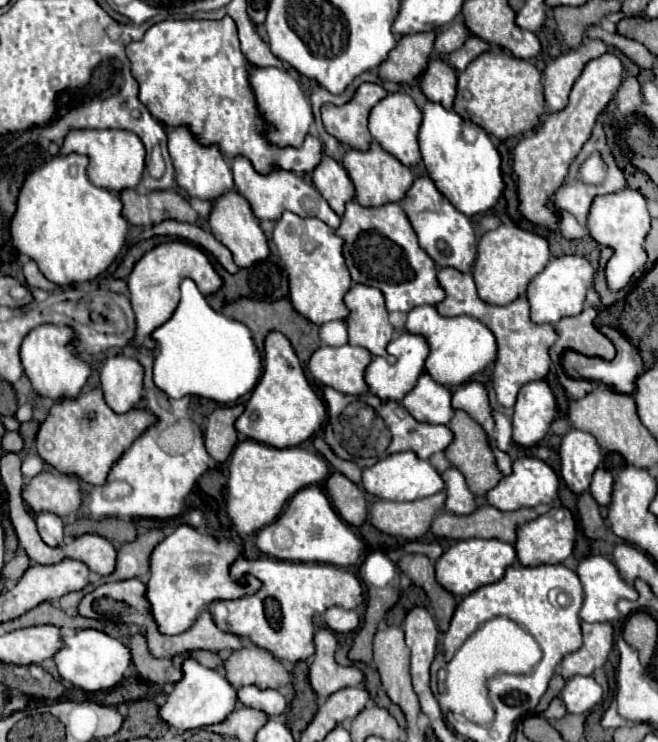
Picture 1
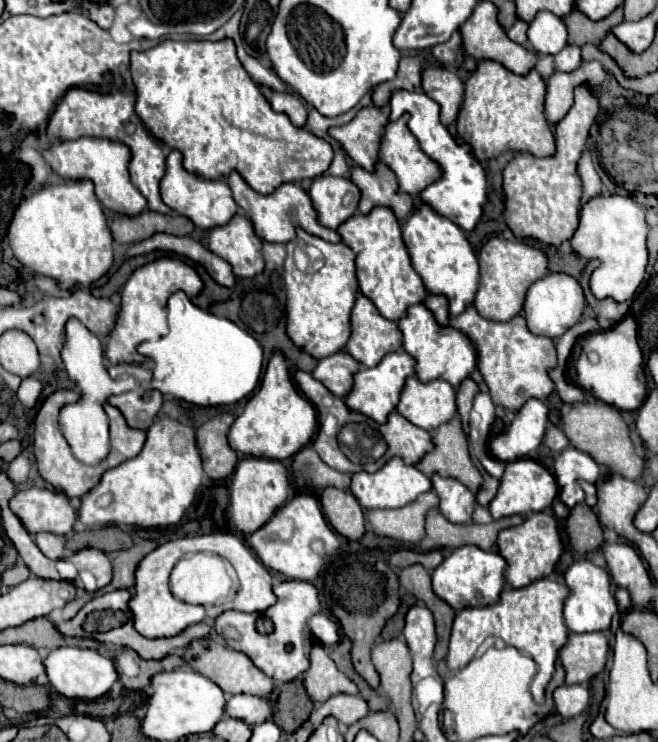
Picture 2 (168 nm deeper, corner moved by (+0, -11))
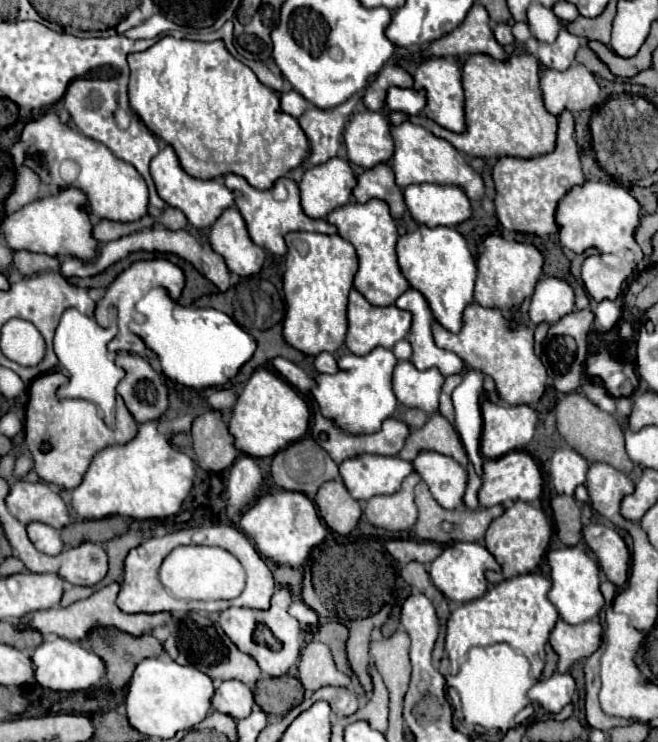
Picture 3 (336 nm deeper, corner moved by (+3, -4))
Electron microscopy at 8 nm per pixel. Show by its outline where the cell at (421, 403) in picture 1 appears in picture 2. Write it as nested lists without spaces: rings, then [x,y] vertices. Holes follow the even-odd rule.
[[[409,376],[401,390],[397,412],[411,424],[435,432],[457,412],[455,388],[445,380],[421,382],[419,378]]]

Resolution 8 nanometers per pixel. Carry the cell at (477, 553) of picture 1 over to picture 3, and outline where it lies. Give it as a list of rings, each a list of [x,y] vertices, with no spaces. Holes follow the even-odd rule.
[[[452,543],[430,563],[430,579],[450,601],[468,603],[468,601],[478,599],[486,593],[488,581],[486,581],[484,573],[488,569],[494,569],[494,565],[496,565],[496,559],[484,545],[480,545],[480,543]]]

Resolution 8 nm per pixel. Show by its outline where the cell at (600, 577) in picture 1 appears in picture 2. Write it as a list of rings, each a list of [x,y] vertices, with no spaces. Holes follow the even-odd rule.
[[[577,560],[573,562],[565,572],[565,584],[569,586],[571,594],[565,600],[563,616],[565,624],[571,632],[597,632],[597,630],[609,630],[611,616],[617,612],[617,602],[611,592],[609,574],[595,566],[589,560]]]

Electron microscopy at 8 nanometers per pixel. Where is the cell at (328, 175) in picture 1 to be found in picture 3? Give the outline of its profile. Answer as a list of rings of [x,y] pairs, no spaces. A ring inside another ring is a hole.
[[[334,157],[326,165],[308,169],[300,181],[304,213],[314,219],[326,219],[330,211],[350,201],[354,185],[356,177],[344,159]]]

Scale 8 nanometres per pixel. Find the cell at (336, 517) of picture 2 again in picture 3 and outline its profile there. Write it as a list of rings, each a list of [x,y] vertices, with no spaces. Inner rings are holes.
[[[342,481],[322,483],[314,497],[314,503],[326,525],[340,535],[348,535],[358,525],[358,519],[362,515],[360,503],[352,499]]]

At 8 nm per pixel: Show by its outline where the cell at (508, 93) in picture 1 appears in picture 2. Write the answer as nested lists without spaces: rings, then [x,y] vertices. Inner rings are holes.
[[[481,60],[465,82],[465,100],[457,118],[457,140],[469,144],[473,156],[485,162],[503,152],[529,152],[533,156],[553,156],[555,136],[545,120],[545,80],[533,68],[525,76],[509,72],[493,60]]]

